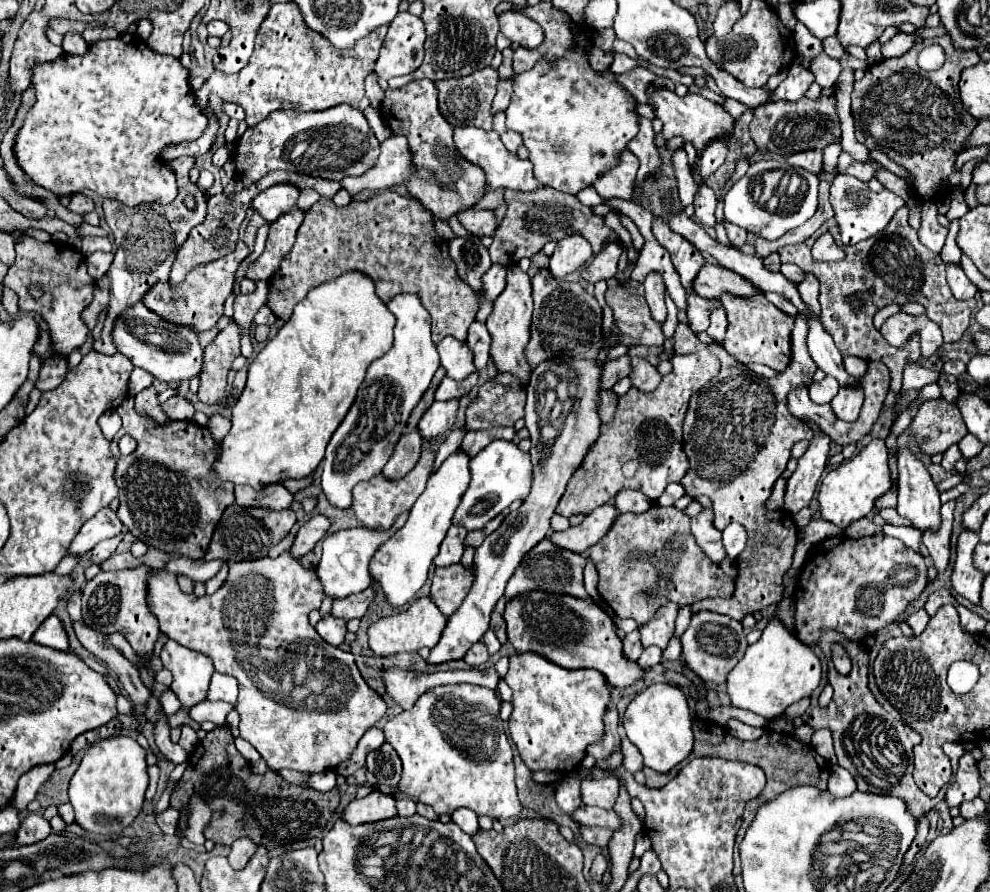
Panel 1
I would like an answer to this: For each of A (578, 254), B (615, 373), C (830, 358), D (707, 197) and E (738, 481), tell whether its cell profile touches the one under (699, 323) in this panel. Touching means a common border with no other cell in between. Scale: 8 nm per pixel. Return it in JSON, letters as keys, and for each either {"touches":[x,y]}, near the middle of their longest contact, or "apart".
{"A":"apart","B":"apart","C":"apart","D":"apart","E":{"touches":[690,329]}}

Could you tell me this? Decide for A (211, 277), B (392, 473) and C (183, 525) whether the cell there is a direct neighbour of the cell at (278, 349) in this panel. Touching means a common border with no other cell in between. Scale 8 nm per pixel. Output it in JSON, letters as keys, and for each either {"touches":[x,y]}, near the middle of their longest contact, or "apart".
{"A":"apart","B":"apart","C":{"touches":[214,472]}}

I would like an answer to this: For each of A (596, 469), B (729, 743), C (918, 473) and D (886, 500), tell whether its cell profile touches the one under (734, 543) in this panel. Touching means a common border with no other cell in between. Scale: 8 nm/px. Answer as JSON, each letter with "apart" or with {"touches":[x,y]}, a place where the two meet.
{"A":"apart","B":"apart","C":"apart","D":"apart"}

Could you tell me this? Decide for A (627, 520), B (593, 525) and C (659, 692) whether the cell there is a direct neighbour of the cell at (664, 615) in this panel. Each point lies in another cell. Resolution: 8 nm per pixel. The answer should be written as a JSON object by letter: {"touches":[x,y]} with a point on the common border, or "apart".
{"A":{"touches":[659,608]},"B":"apart","C":"apart"}

